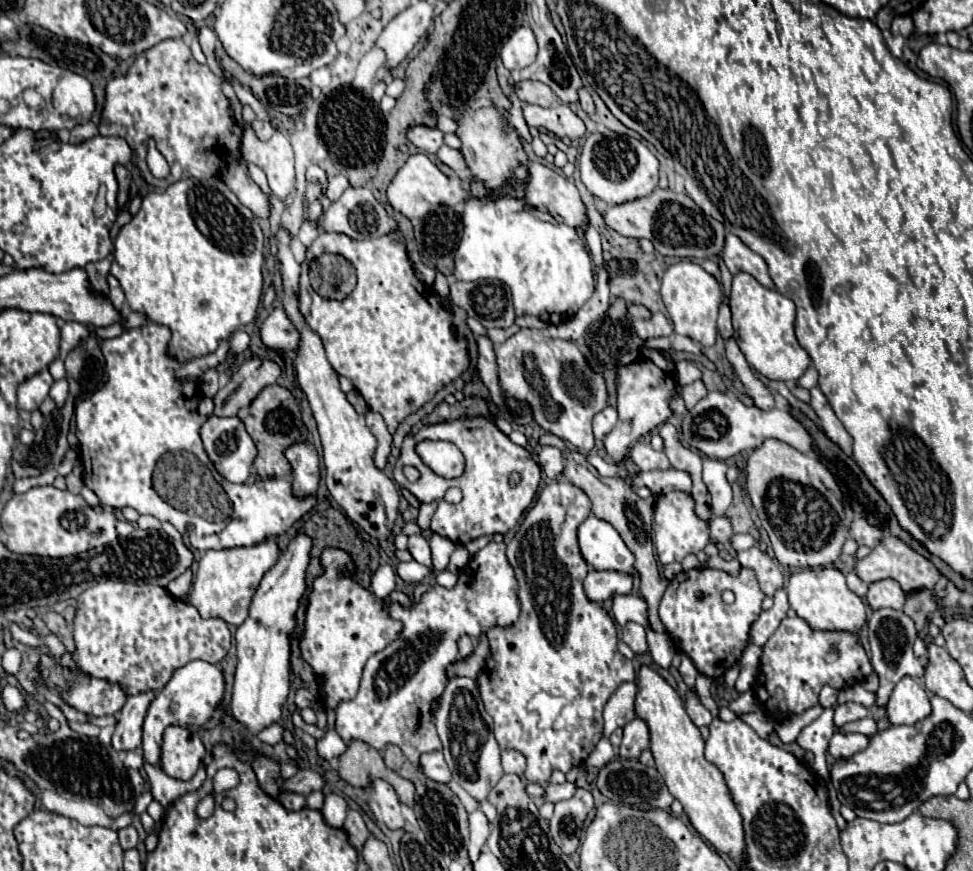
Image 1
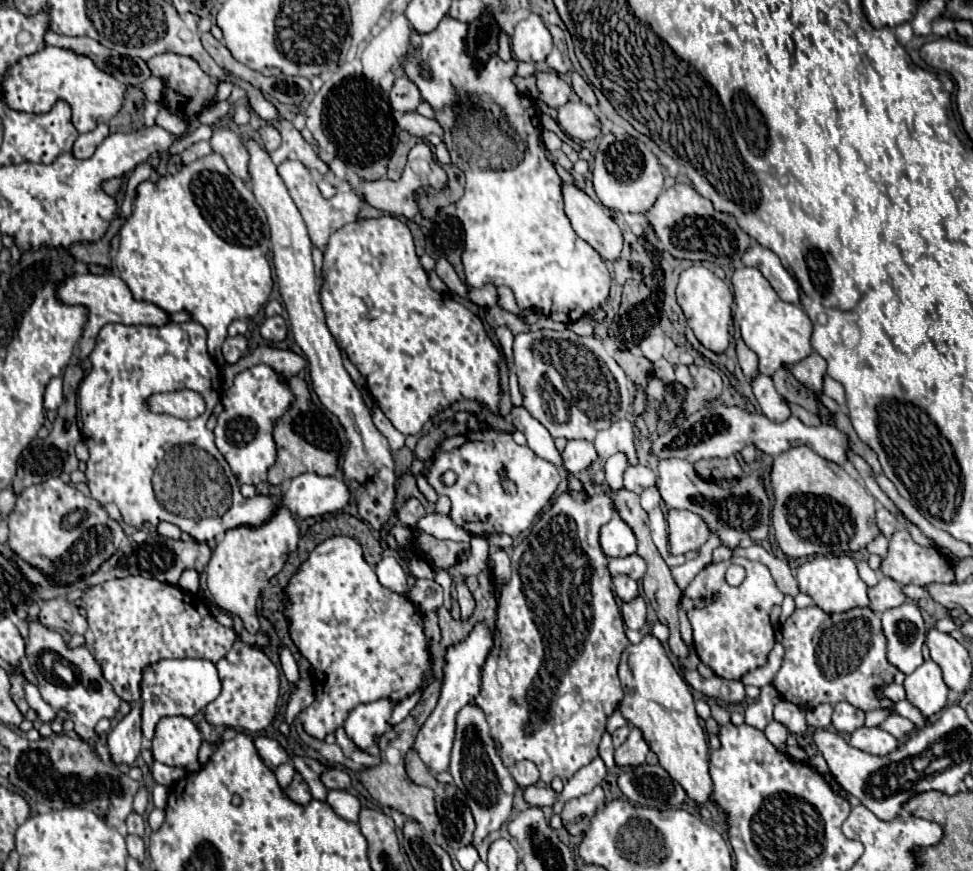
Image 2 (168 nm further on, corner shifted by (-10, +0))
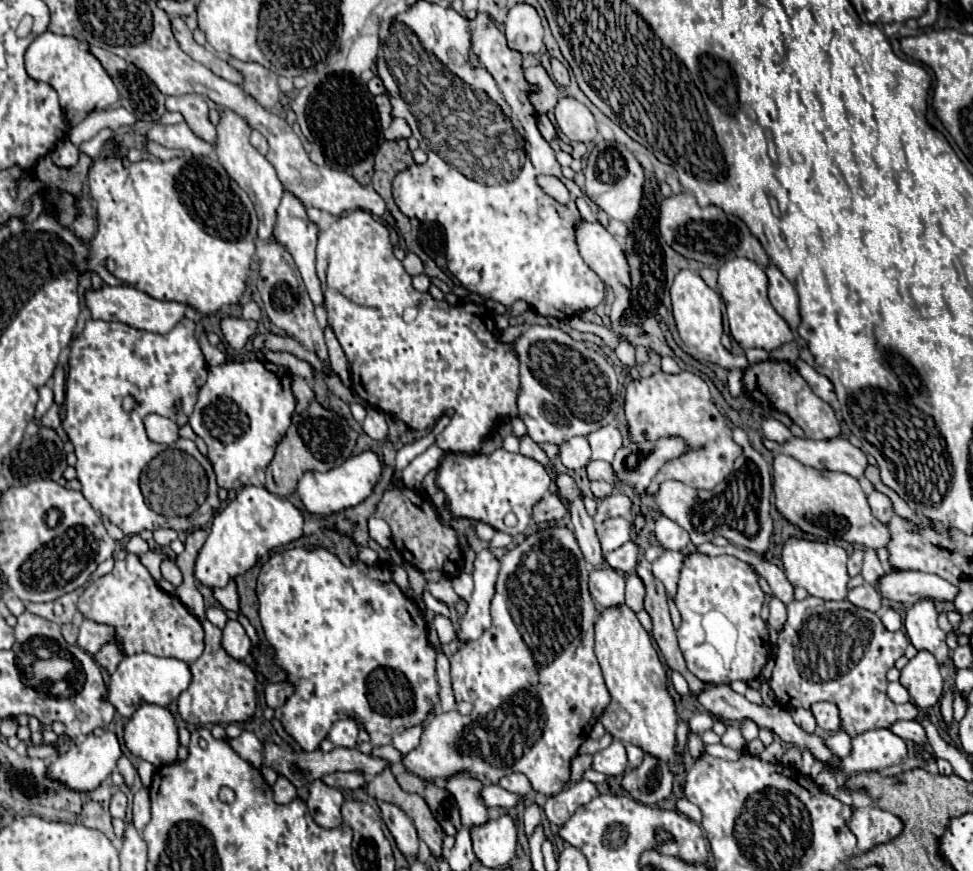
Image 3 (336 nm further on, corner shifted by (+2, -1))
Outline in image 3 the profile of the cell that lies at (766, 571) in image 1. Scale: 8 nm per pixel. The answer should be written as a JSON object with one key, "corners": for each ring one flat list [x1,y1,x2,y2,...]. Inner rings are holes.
{"corners":[[702,544,702,546,698,546,698,552,700,552,700,554,708,554,708,556,728,554,728,556,734,556,734,558,742,560,742,562,748,562,748,564,752,564,752,566,756,568,756,572,768,582,768,586,770,586,770,590,772,590,772,594,774,594,776,598,780,598,784,604,788,604,788,602,794,600,794,588,792,588,792,584,786,580,784,572,782,572,776,564,772,564,772,562,768,562,768,560,762,560,758,554,754,554,754,552,750,552,750,550,744,550,744,548,738,548,738,546,734,546,734,544,728,544,728,546,724,546,724,548,718,548,718,546,714,546,714,544]]}

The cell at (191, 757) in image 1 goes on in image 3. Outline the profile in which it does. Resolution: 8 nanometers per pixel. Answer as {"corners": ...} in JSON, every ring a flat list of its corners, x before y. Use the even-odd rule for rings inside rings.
{"corners":[[142,704,142,708,138,708,138,712,134,712,134,716,126,722,124,728,124,742,128,746,128,750,154,764,156,768,166,766,166,764,174,764,176,762,176,750,180,746,178,742,178,728,174,722,174,716,170,714,168,708,162,706,154,706,154,704]]}

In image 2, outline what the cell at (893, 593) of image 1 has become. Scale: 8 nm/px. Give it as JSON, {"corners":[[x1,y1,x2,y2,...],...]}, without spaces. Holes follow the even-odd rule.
{"corners":[[880,577,880,581,868,589,868,599,870,599,870,609,876,613,884,613,892,607,898,607,906,601,906,595,902,593,900,585,890,579,890,577]]}

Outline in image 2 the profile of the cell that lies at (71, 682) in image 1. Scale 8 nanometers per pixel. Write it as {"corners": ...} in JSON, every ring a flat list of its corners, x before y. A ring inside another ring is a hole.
{"corners":[[40,621,30,623,26,655,22,663,14,667,8,675,10,679,10,695,22,715,30,709,24,695,24,679,34,683,42,695,42,699,54,709,62,709,68,713,68,719,74,723,74,731,84,739,94,737,94,727,100,719,112,719,120,709,120,697,114,693,110,683,104,679,102,669,98,667,94,655,86,647,70,649,60,633,50,631]]}

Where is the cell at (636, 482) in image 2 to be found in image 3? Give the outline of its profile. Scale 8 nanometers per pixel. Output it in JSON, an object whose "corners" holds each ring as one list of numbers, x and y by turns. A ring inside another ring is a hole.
{"corners":[[590,460,588,466,586,466,586,470,588,470,588,478,590,478,590,480,606,480,606,482,610,482,610,484,614,484,614,486,620,484,620,480,618,480,612,464,608,464,608,462]]}

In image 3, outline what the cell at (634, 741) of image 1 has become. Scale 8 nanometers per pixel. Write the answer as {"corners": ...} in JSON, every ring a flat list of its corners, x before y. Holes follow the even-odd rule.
{"corners":[[614,740,608,748,596,752,594,762,592,762,592,768,606,776,620,776,624,774,626,766,628,766,628,756,620,740]]}

